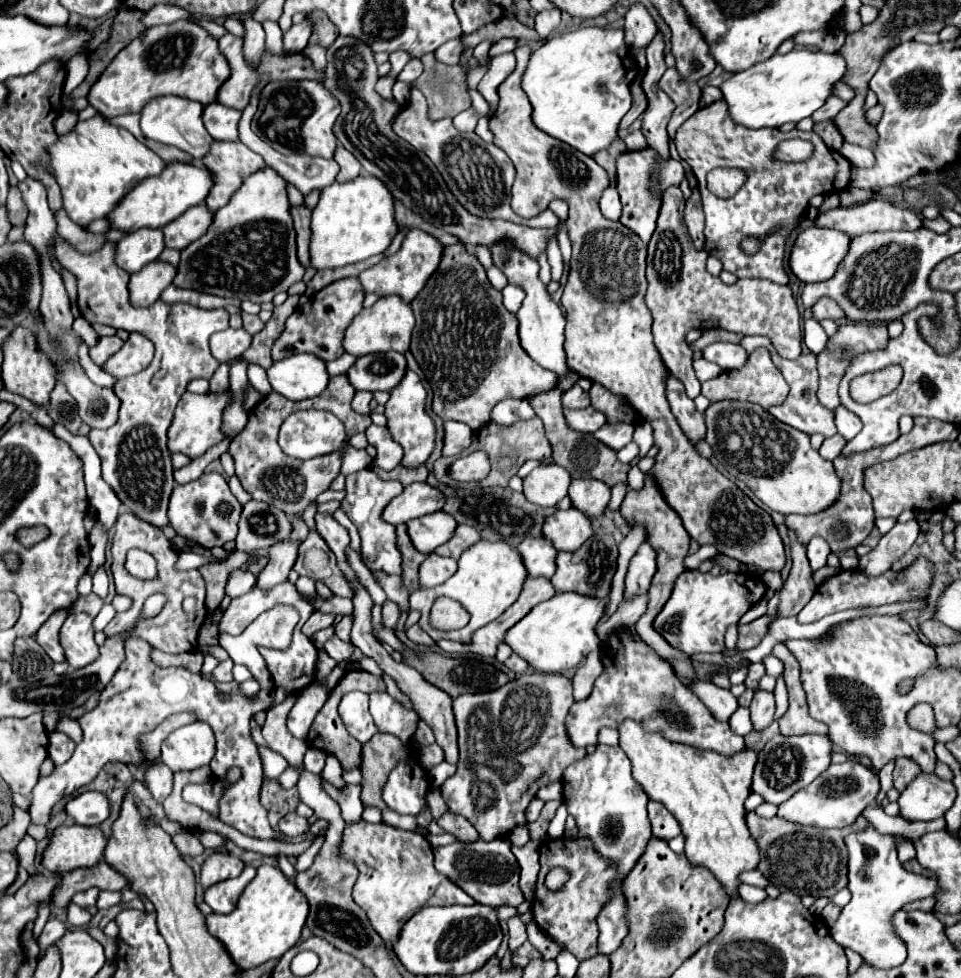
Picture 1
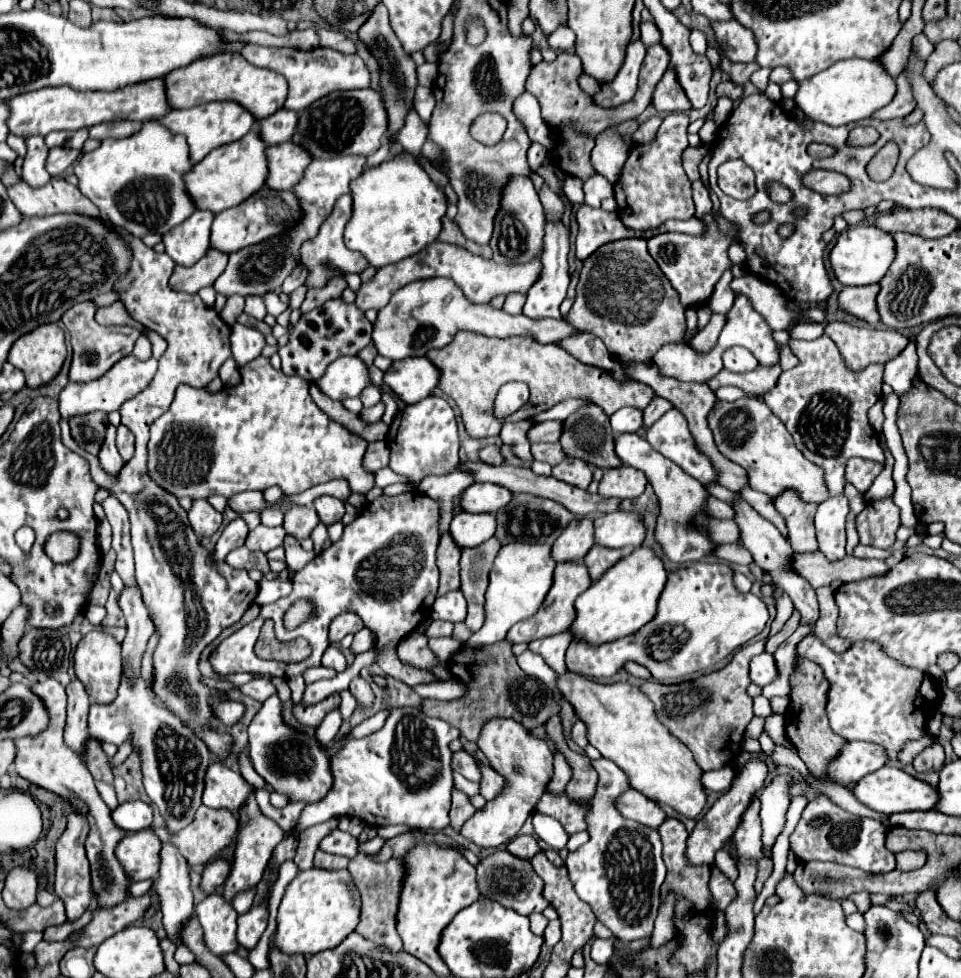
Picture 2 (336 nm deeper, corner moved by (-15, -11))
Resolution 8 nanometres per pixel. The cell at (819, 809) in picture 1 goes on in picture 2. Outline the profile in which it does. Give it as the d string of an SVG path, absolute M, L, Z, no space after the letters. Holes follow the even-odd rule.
M882 766L880 770L864 776L860 782L856 782L856 786L852 788L852 794L856 796L858 802L862 802L864 806L878 810L882 814L896 814L896 812L912 812L912 810L932 810L936 806L938 794L936 788L932 788L930 784L912 778L910 774L906 774L900 768L894 766Z

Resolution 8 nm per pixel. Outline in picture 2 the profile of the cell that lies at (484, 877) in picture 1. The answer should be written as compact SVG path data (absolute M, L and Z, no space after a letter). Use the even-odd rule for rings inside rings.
M496 850L494 854L482 858L476 866L478 872L478 888L480 894L484 898L492 898L498 904L504 904L506 908L512 908L514 912L520 912L524 916L532 914L532 912L544 912L544 908L548 906L548 902L542 896L542 880L540 876L534 872L534 868L530 866L528 860L516 858L512 856L508 850Z

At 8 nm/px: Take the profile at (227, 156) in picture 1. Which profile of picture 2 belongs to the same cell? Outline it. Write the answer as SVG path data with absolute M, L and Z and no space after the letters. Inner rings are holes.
M284 142L266 148L268 176L264 186L272 190L292 190L294 184L302 178L304 168L312 162L312 156L298 144Z

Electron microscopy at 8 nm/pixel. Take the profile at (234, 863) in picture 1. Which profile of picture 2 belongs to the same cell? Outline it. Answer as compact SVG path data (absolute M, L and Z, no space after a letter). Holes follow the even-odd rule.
M210 894L196 906L196 916L204 928L204 942L206 946L224 956L234 952L236 942L236 910L222 894Z

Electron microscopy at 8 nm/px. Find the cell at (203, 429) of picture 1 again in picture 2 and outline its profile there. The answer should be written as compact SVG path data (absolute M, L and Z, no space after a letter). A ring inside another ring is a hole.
M262 356L242 366L240 374L242 382L238 386L224 388L218 394L186 384L178 386L168 412L150 428L148 474L156 484L176 498L190 496L192 500L208 498L212 494L230 498L246 490L266 490L274 484L280 486L284 494L300 494L310 486L338 478L348 480L350 492L366 494L374 488L374 474L364 470L364 452L368 442L334 422L316 406L308 392L310 382L300 380L300 376L286 376L282 370L274 370L268 358Z

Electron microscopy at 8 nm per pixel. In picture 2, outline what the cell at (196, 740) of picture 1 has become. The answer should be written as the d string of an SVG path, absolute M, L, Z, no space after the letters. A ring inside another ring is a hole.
M212 762L206 772L202 802L210 808L228 808L236 812L248 798L252 786L242 774L230 770L222 762Z

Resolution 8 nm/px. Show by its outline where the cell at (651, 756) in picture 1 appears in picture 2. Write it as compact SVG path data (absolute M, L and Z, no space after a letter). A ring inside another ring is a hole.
M566 672L558 678L562 696L574 706L576 716L588 726L588 740L604 758L616 762L630 778L630 786L646 798L668 804L684 818L700 816L706 806L702 768L694 762L684 742L676 740L654 714L654 704L632 684L596 684Z

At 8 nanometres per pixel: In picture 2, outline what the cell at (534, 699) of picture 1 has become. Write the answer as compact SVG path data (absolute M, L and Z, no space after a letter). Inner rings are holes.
M492 718L484 722L476 744L488 758L490 766L500 776L504 776L506 786L494 800L488 800L486 806L462 826L460 834L476 846L498 848L518 836L522 824L536 808L536 800L540 800L540 796L544 794L544 788L552 776L552 750L546 738L534 736L522 724L516 724L516 720L508 718Z

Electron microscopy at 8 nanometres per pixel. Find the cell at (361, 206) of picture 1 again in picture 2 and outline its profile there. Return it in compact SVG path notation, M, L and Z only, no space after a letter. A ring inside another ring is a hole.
M402 152L374 168L364 170L352 184L352 218L346 224L344 244L360 252L370 266L382 268L414 256L440 232L440 220L446 214L446 196L436 188L420 164Z

